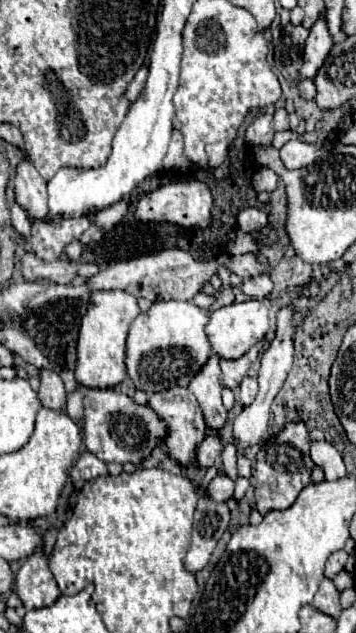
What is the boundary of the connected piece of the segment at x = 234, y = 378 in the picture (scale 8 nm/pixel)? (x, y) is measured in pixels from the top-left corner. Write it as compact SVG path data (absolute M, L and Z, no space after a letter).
M259 342L257 346L253 346L247 354L243 354L241 358L237 358L237 360L221 360L219 364L221 364L221 386L223 388L229 388L229 390L233 390L233 388L237 388L239 384L241 384L241 380L243 380L243 376L247 374L247 370L249 370L249 366L257 360L257 354L259 354L259 350L261 350L261 346L263 346L263 342Z

